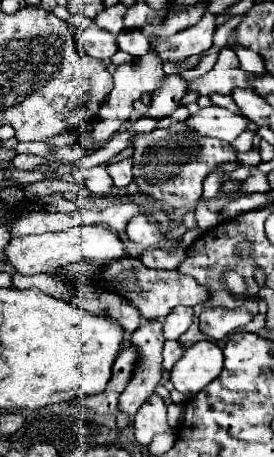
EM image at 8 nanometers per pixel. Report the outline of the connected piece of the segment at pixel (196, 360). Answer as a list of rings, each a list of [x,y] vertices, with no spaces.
[[[208,340],[196,342],[194,346],[184,350],[182,358],[172,368],[170,380],[174,388],[180,394],[184,394],[184,398],[192,398],[206,384],[218,378],[222,366],[224,366],[224,356],[216,344]]]

